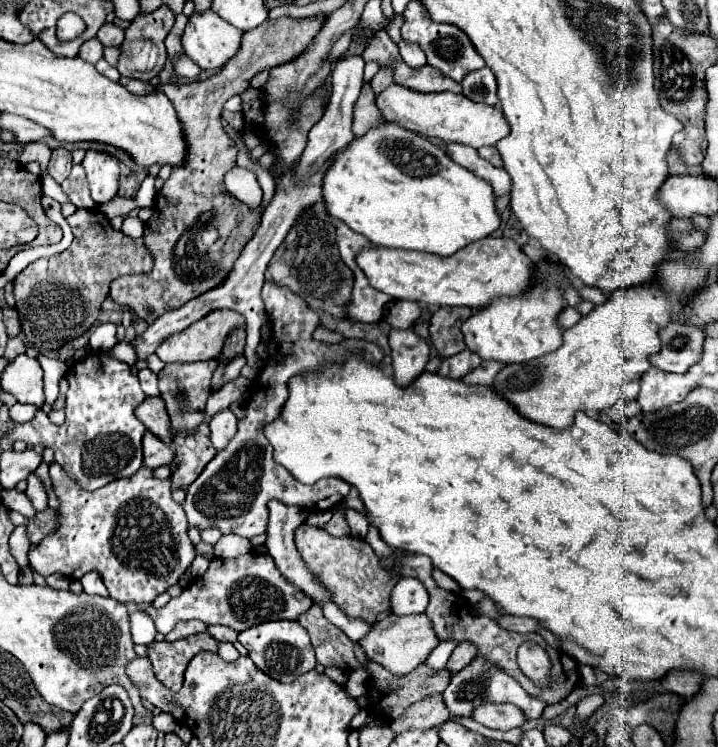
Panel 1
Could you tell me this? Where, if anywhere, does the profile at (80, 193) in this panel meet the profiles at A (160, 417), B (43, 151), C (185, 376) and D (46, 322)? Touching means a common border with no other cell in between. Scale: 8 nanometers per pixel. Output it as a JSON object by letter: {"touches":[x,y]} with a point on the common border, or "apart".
{"A":"apart","B":"apart","C":"apart","D":{"touches":[86,208]}}

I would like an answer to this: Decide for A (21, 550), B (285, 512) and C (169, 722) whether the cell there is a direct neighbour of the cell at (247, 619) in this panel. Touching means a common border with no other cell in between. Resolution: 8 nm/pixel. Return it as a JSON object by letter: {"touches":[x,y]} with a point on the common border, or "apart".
{"A":"apart","B":{"touches":[286,578]},"C":"apart"}

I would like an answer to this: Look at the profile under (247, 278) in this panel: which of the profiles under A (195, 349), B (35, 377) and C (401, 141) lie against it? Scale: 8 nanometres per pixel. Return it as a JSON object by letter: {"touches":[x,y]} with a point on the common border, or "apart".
{"A":{"touches":[199,319]},"B":"apart","C":{"touches":[321,181]}}

